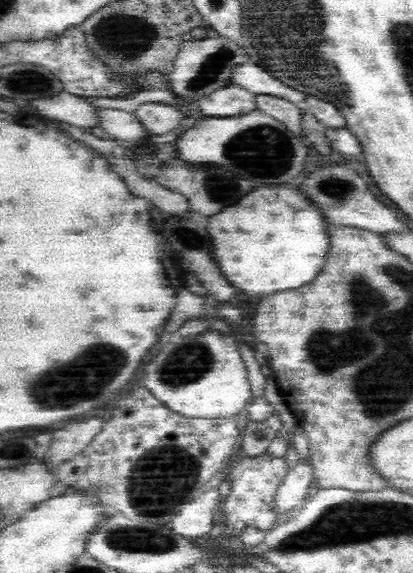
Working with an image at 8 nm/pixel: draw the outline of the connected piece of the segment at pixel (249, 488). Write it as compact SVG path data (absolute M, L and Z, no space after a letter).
M260 454L260 457L244 457L234 467L230 467L230 481L232 481L232 493L224 501L226 512L226 525L224 533L228 537L238 535L246 527L256 527L261 531L270 531L277 524L278 515L275 510L275 493L280 483L284 481L289 467L284 459L274 459L268 455Z

